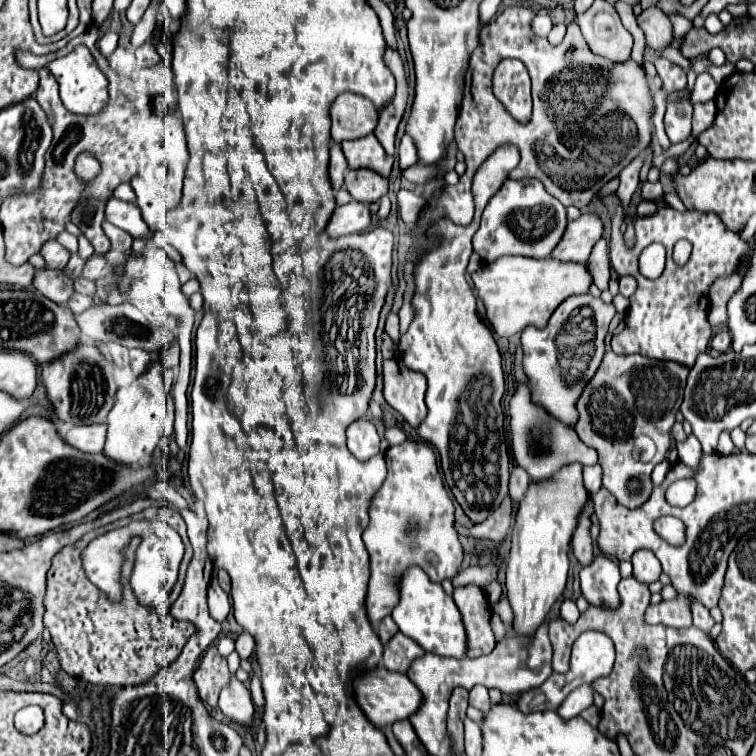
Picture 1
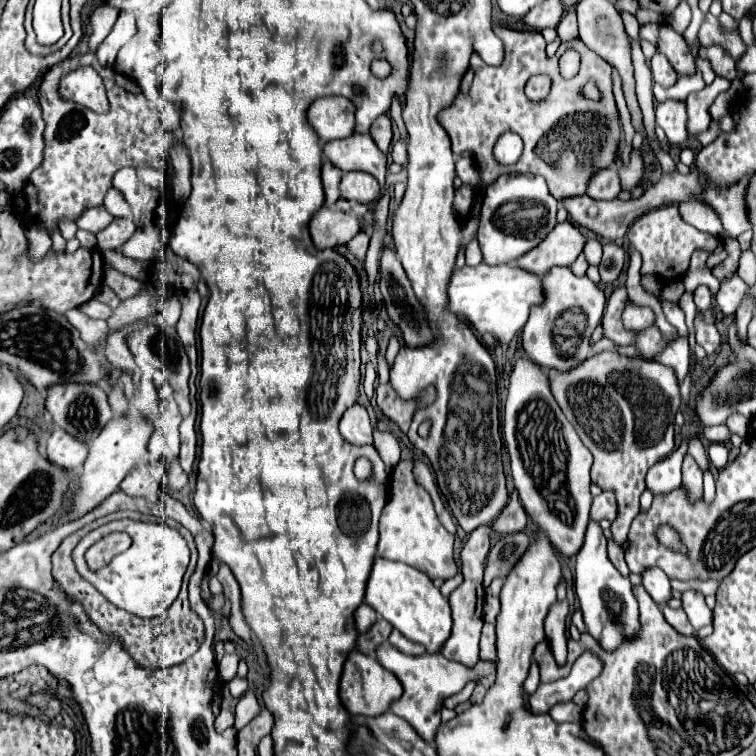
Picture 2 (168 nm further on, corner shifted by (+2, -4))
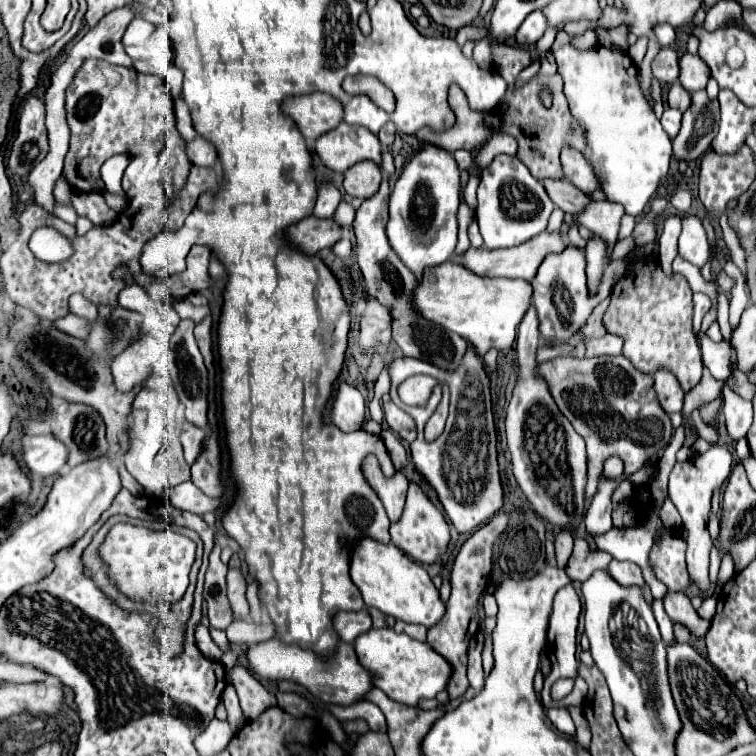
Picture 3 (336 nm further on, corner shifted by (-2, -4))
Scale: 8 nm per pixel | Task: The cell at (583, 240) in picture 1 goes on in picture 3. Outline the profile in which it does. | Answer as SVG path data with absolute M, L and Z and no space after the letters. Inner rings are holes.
M541 232L539 236L513 246L513 248L495 248L495 250L487 250L487 248L469 248L463 254L455 254L453 262L465 266L467 270L471 270L477 276L489 276L489 278L519 278L525 282L531 282L535 278L535 272L539 268L539 264L543 262L543 256L547 256L547 252L561 252L567 246L567 240L559 234L559 232Z

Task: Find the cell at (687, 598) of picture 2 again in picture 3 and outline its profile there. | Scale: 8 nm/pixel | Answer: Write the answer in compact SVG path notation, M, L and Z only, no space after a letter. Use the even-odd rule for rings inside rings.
M713 444L713 446L709 446L707 452L693 454L685 462L677 462L673 472L669 474L669 498L675 504L675 508L679 510L681 518L683 518L683 524L689 530L687 570L689 570L689 576L697 582L699 590L703 590L703 592L709 590L707 570L709 570L709 552L711 552L711 546L713 546L709 530L707 530L711 496L713 496L713 490L723 486L723 482L729 478L731 466L733 466L733 456L731 456L729 448L723 446L723 444Z

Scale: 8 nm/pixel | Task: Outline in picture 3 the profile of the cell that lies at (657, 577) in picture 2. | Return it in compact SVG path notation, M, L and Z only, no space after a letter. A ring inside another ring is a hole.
M669 592L665 596L663 604L665 604L665 610L675 624L685 626L693 638L705 638L711 622L697 614L697 610L691 606L689 598L683 592Z

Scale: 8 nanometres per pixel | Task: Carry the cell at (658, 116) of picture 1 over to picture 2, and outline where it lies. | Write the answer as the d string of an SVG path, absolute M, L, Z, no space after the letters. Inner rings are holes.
M659 52L651 60L651 72L653 72L653 82L657 82L661 86L669 88L669 86L673 86L677 82L677 72L669 64L669 60Z

